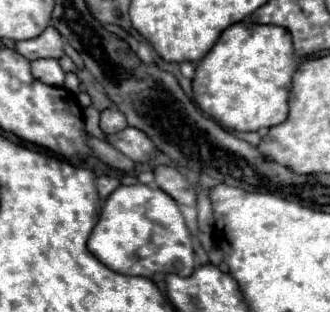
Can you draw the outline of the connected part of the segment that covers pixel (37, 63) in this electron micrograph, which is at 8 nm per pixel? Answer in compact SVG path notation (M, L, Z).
M35 59L35 61L31 61L31 73L35 79L39 79L47 85L55 85L55 87L61 87L63 79L65 79L65 73L59 67L57 59Z

